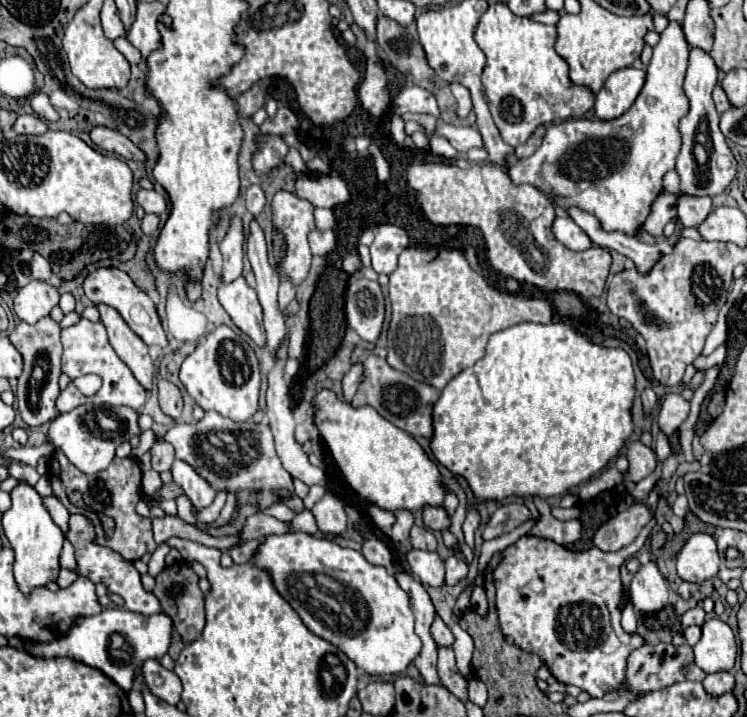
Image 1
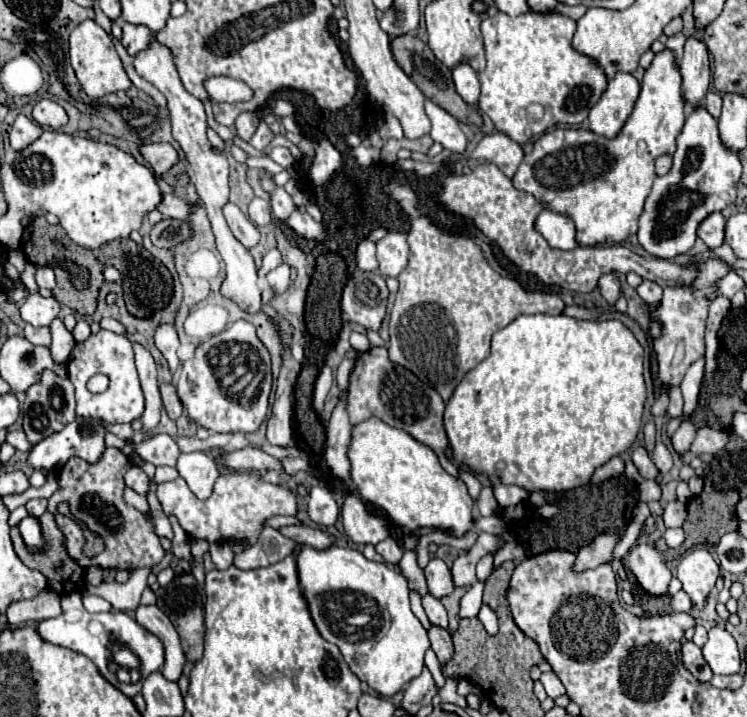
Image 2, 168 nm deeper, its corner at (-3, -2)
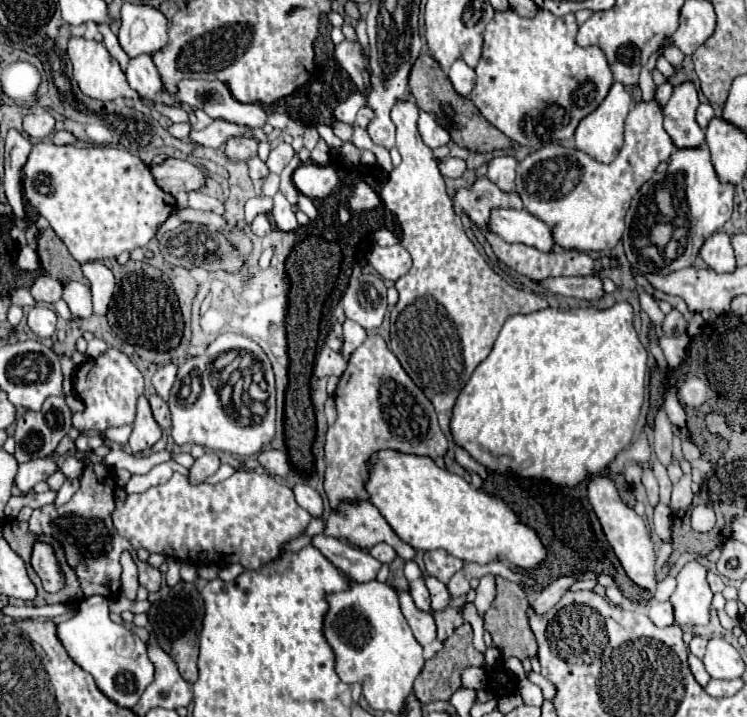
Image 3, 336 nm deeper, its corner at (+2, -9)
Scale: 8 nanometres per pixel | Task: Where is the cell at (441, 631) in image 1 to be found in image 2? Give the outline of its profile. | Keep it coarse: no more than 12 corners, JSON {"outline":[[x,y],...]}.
{"outline":[[432,594],[422,598],[434,626],[448,630],[446,610]]}

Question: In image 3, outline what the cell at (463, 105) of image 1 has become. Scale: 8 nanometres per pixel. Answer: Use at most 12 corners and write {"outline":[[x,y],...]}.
{"outline":[[463,59],[451,65],[449,79],[463,97],[475,87],[475,71]]}

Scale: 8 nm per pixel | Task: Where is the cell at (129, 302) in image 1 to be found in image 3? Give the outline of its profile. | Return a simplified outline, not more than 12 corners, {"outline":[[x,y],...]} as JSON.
{"outline":[[173,363],[153,375],[157,395],[169,399],[177,367]]}

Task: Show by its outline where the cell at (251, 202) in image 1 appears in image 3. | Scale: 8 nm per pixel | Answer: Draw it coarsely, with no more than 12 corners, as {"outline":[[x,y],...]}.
{"outline":[[257,215],[251,231],[259,237],[273,231],[267,215]]}

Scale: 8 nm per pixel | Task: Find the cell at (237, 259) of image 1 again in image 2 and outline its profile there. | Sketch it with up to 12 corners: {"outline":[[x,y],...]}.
{"outline":[[228,202],[226,222],[238,242],[254,248],[258,228]]}

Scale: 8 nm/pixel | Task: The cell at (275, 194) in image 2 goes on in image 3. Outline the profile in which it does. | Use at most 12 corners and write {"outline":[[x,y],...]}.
{"outline":[[259,157],[249,159],[249,175],[261,195],[263,177],[269,173]]}

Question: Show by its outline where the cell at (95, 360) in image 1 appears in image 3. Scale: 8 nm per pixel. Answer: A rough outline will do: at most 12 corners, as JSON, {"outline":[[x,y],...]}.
{"outline":[[119,349],[79,367],[75,429],[131,425],[143,375]]}

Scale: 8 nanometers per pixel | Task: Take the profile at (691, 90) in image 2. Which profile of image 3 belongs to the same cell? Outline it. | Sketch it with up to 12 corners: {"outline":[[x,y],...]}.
{"outline":[[693,83],[675,87],[663,127],[677,149],[705,145]]}

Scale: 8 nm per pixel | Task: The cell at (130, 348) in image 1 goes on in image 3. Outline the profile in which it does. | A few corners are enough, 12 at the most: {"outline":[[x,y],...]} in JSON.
{"outline":[[149,401],[137,403],[129,447],[141,453],[161,439]]}

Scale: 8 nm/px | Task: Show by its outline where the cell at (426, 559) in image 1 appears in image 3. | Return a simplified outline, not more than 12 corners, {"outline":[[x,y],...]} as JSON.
{"outline":[[427,577],[431,609],[445,609],[451,601],[447,587],[435,577]]}

